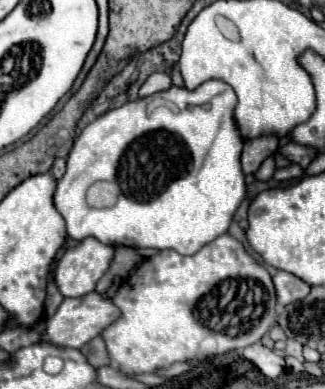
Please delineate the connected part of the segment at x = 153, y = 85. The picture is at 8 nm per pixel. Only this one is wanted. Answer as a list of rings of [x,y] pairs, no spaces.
[[[158,72],[158,74],[152,74],[144,84],[142,84],[142,90],[140,90],[140,96],[152,96],[156,92],[164,92],[172,86],[172,80],[168,74],[164,72]]]

